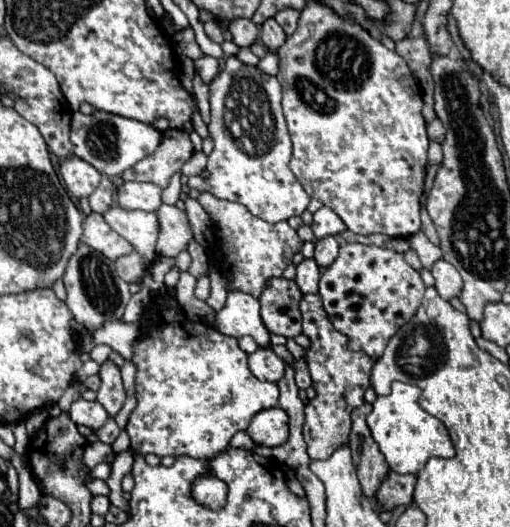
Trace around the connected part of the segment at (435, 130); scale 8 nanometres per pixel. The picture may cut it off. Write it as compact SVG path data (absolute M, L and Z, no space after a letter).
M433 119L433 121L427 125L427 133L429 133L429 137L435 139L437 143L441 143L443 137L445 137L445 129L443 129L443 125L441 125L439 119Z

